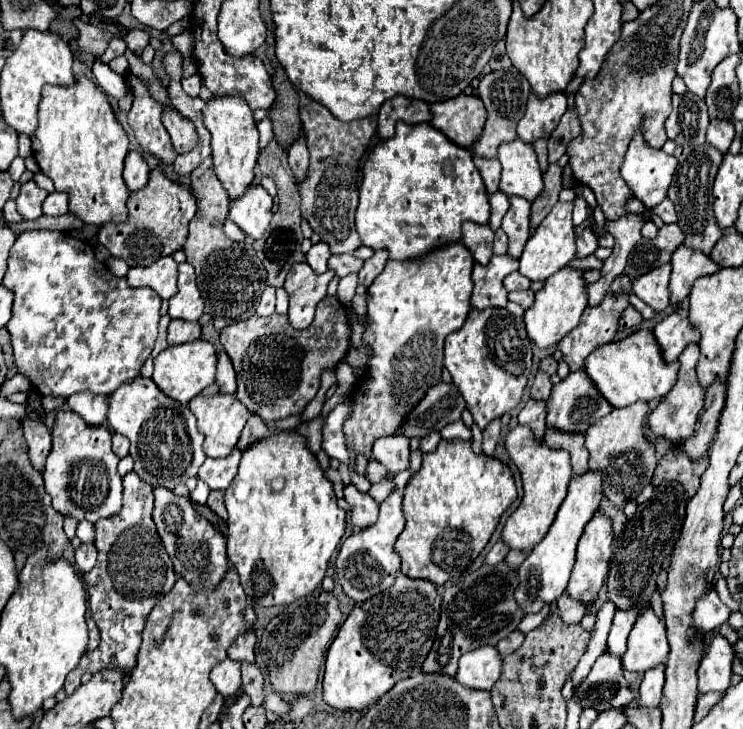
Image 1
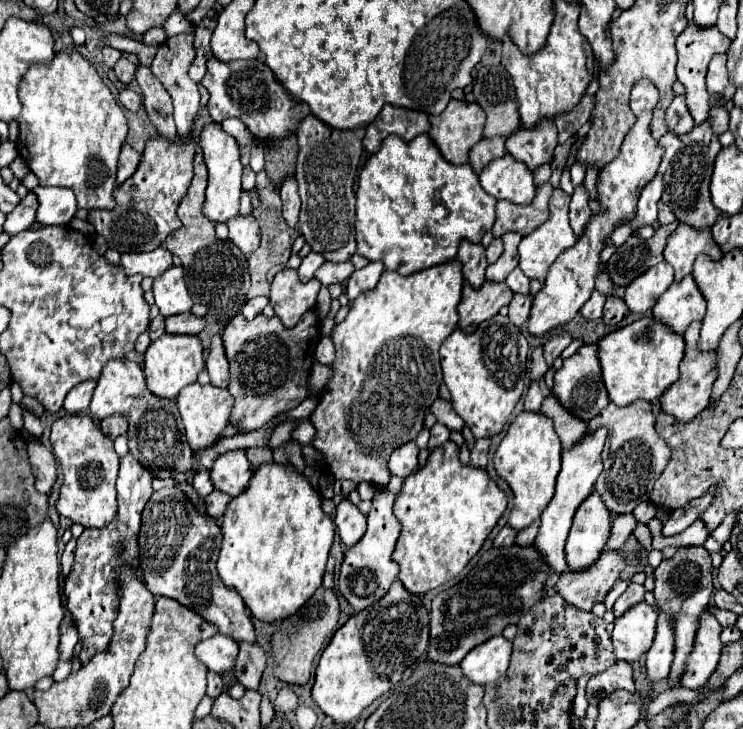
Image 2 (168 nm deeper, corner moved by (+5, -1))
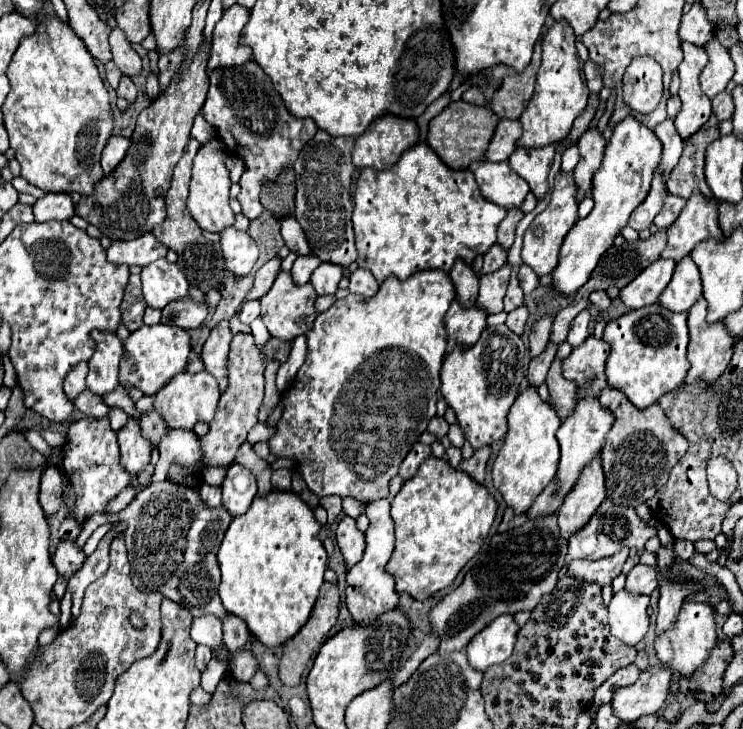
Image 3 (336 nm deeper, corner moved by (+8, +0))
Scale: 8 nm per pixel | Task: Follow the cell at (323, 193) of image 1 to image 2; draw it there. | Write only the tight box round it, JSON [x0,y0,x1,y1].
[296,115,366,261]

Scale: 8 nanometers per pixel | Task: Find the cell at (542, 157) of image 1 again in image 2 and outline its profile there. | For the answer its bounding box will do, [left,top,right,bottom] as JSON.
[492,183,552,235]

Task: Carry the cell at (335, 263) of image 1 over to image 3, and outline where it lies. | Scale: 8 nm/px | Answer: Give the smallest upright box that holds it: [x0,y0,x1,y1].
[311,262,343,296]

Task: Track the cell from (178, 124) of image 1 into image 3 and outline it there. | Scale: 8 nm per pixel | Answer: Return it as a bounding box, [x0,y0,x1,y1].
[109,28,141,74]

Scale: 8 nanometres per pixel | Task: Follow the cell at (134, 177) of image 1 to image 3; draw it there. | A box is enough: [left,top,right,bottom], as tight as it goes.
[101,136,129,174]

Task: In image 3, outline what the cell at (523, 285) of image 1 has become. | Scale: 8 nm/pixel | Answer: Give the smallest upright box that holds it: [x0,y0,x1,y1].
[519,264,539,294]

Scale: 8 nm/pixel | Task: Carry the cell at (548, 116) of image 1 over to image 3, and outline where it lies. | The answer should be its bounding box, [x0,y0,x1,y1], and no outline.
[509,146,555,200]

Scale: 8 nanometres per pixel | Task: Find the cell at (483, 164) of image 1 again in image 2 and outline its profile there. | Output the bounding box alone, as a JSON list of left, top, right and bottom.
[470,139,506,173]

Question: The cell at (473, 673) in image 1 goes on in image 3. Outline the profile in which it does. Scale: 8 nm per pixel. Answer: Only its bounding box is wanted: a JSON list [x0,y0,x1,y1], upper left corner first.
[467,614,519,672]

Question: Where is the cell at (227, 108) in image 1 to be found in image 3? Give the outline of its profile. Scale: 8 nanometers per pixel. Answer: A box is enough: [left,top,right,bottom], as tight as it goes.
[187,138,235,232]

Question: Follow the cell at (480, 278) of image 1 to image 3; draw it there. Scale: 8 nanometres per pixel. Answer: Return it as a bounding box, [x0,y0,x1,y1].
[445,300,487,348]

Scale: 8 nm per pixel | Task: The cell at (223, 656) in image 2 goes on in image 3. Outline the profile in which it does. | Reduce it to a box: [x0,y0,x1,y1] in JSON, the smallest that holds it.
[191,616,223,648]

